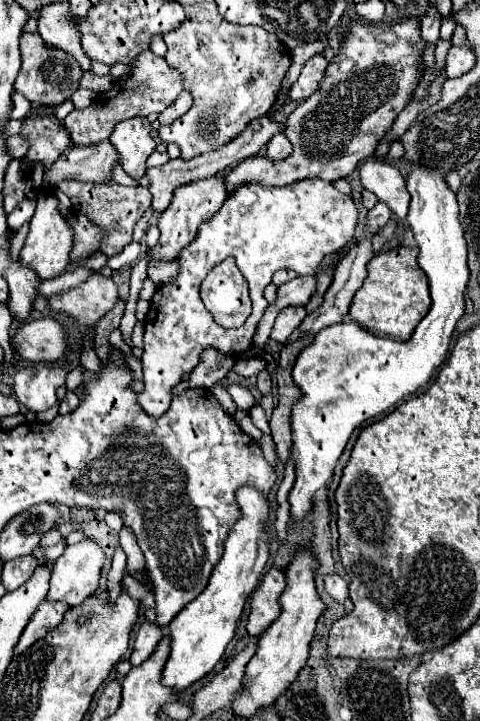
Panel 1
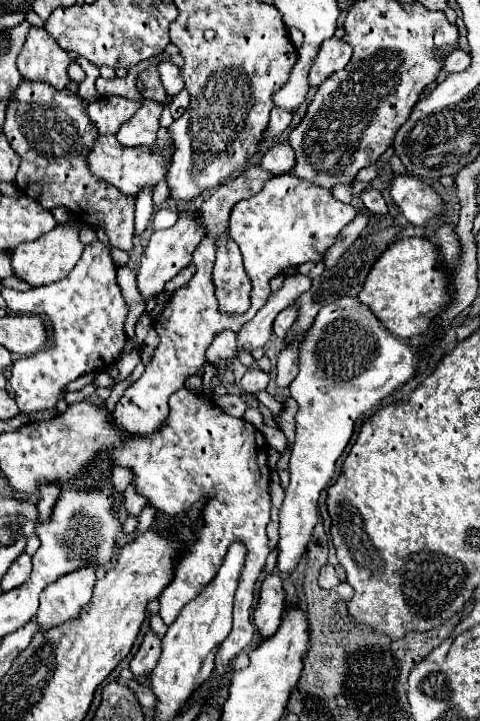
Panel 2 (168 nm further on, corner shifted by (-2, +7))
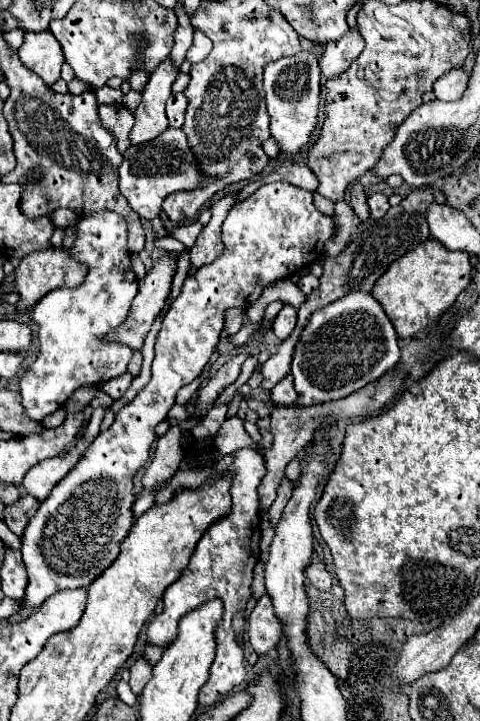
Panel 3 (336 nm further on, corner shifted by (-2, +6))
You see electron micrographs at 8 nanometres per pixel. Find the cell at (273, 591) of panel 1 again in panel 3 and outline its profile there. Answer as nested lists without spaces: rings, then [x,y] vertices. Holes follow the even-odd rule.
[[[265,593],[253,607],[251,615],[249,615],[249,627],[247,627],[247,635],[249,635],[249,643],[257,653],[267,653],[269,649],[273,649],[281,637],[281,621],[275,615],[271,597]]]

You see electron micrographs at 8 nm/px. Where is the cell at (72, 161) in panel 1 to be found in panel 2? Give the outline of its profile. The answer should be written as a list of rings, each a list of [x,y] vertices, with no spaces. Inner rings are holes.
[[[167,128],[159,130],[159,136],[157,136],[157,140],[151,148],[147,148],[147,146],[125,148],[117,142],[115,136],[99,136],[91,154],[89,154],[89,158],[87,158],[87,164],[89,164],[89,170],[95,176],[99,176],[105,182],[113,184],[115,188],[119,188],[125,196],[137,198],[137,194],[145,186],[155,188],[165,178],[165,172],[167,172],[167,166],[171,164],[173,152],[175,152],[175,144],[173,144],[173,138],[169,136]]]

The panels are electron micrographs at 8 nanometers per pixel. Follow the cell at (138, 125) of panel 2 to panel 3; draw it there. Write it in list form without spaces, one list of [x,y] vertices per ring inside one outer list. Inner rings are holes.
[[[169,57],[161,61],[161,65],[149,75],[149,81],[141,95],[143,99],[137,111],[133,113],[135,125],[129,133],[131,145],[141,145],[145,141],[151,141],[169,127],[167,117],[165,117],[165,103],[171,95],[171,83],[175,81],[175,77],[177,77],[177,69],[173,67]]]

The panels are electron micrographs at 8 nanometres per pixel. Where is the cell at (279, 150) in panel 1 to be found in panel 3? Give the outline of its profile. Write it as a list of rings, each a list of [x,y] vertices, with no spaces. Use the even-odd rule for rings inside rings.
[[[297,161],[281,163],[275,171],[267,173],[261,181],[263,183],[269,183],[269,181],[289,181],[291,185],[297,185],[301,189],[309,189],[309,191],[317,189],[317,179],[313,177],[313,171],[305,163],[297,163]]]

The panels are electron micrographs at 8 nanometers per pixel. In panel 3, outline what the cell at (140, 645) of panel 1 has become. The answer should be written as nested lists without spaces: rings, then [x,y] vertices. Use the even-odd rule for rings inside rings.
[[[139,657],[139,659],[129,667],[129,673],[131,673],[129,685],[131,685],[131,689],[133,689],[137,695],[143,691],[143,687],[145,687],[147,681],[151,679],[151,669],[153,669],[153,665],[151,665],[145,657]]]

